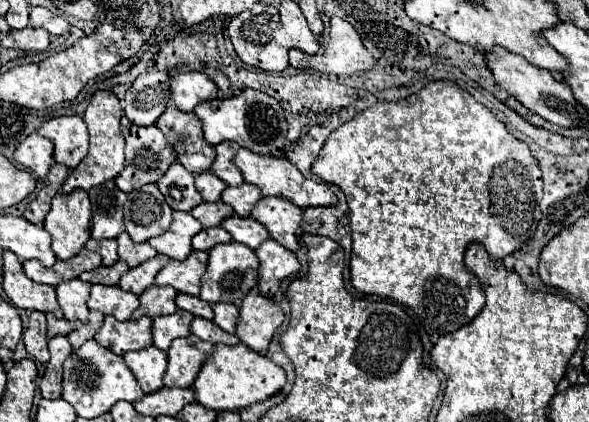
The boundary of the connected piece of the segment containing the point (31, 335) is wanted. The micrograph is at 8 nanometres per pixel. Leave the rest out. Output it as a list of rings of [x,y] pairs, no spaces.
[[[32,311],[30,313],[30,321],[28,321],[28,329],[24,333],[24,345],[26,345],[26,351],[46,363],[48,361],[48,337],[46,337],[46,317],[42,311]]]

